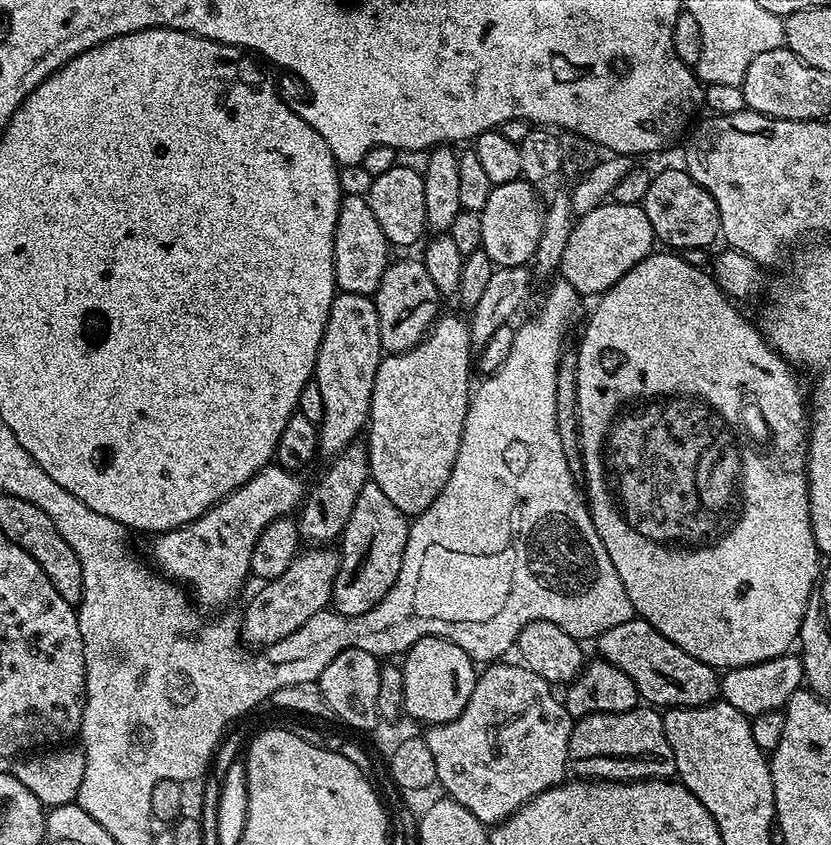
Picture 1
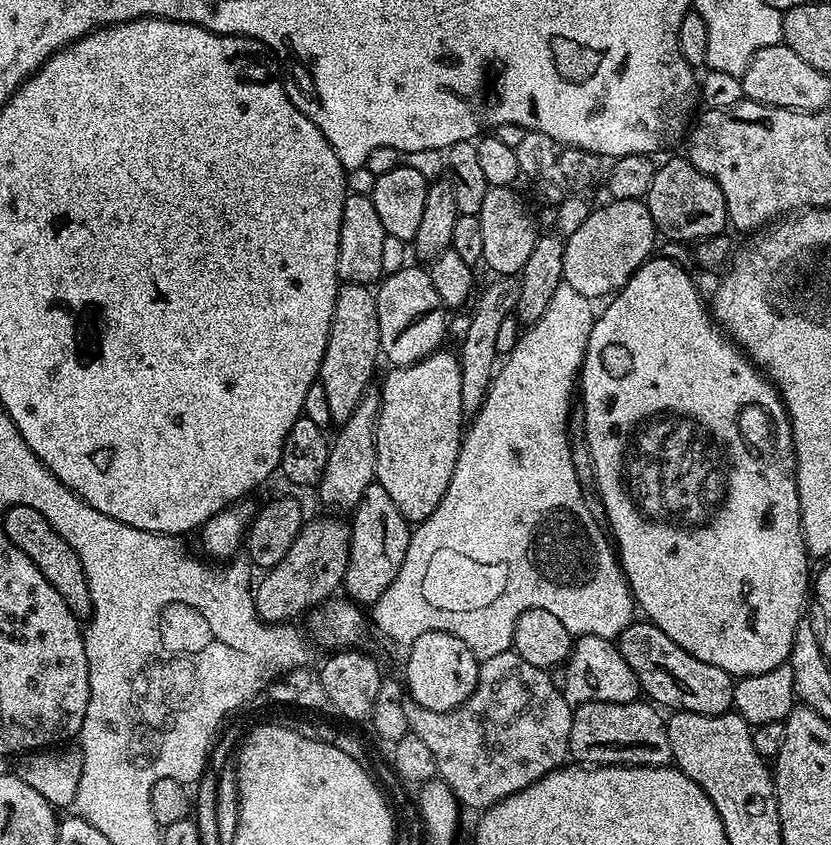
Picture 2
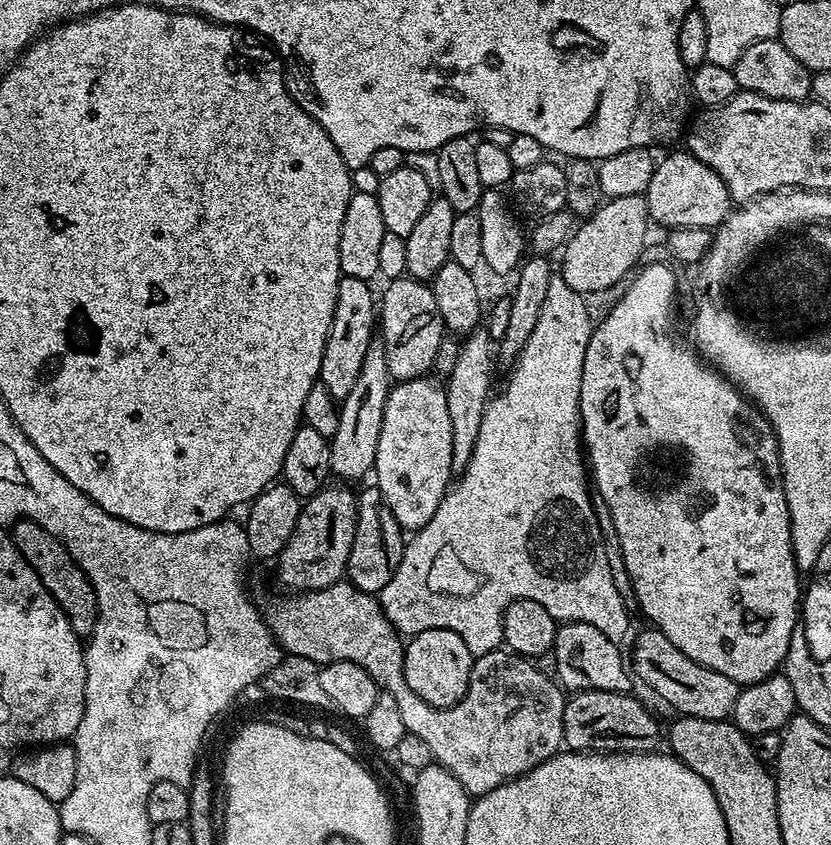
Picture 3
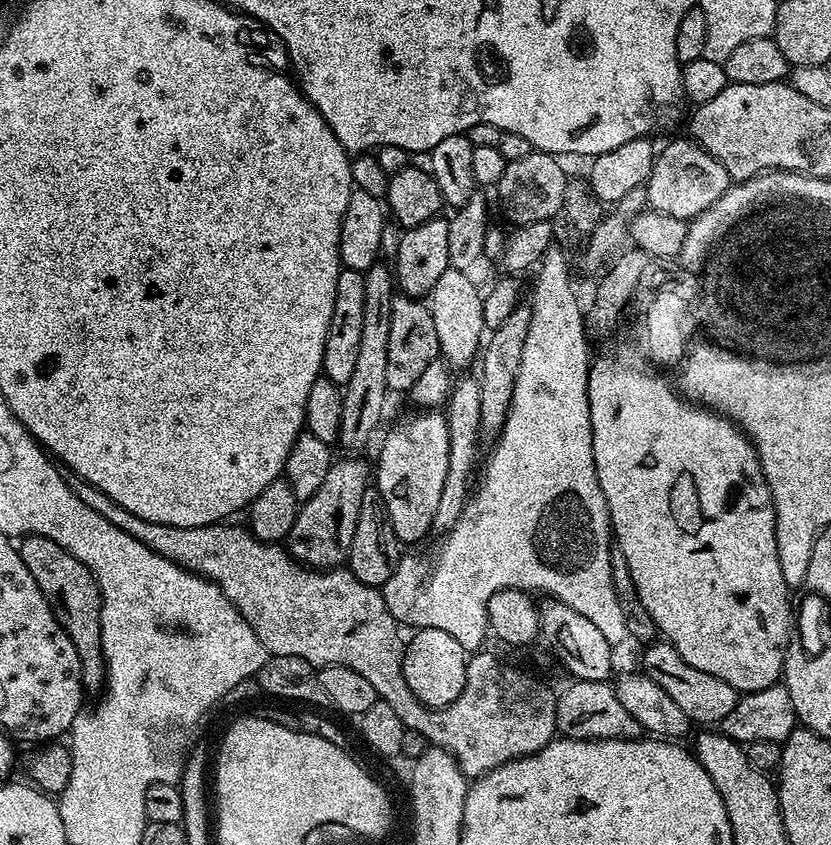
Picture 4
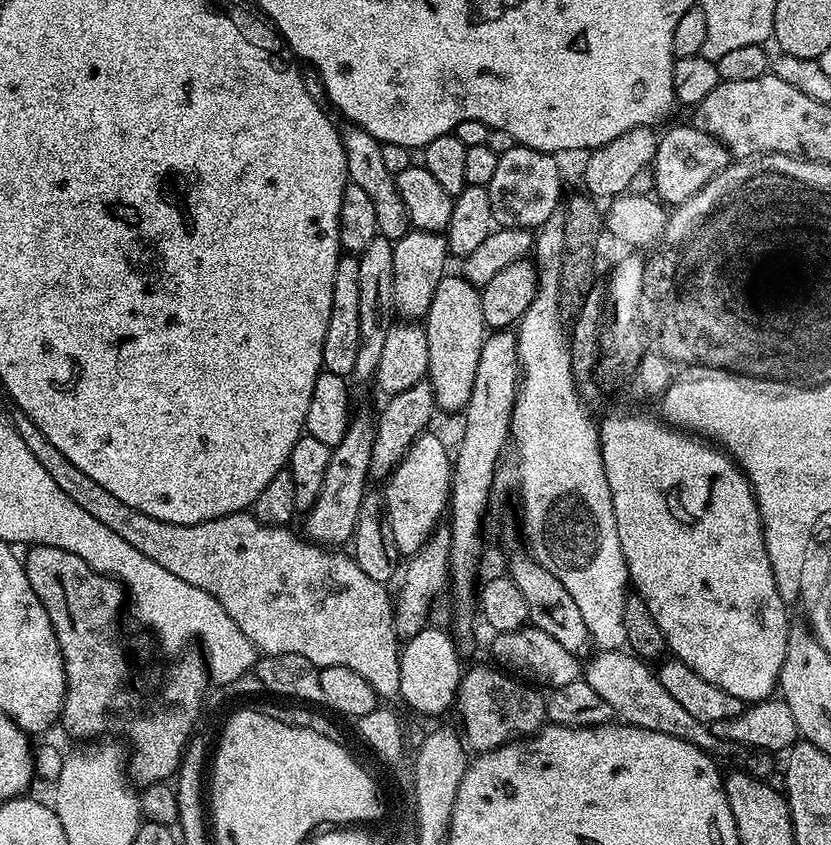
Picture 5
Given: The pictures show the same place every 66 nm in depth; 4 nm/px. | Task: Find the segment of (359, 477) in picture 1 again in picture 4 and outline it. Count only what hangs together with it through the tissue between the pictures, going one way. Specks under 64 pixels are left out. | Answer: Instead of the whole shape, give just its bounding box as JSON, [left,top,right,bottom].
[339,262,394,448]

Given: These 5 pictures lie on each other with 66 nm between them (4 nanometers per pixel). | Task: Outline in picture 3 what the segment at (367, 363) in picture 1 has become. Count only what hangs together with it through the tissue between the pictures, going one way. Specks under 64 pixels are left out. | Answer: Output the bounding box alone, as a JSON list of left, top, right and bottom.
[319,275,378,402]

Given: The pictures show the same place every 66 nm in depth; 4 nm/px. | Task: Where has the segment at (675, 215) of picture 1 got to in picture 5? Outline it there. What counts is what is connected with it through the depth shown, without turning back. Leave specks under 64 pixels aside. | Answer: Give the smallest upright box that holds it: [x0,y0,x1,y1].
[650,126,730,206]

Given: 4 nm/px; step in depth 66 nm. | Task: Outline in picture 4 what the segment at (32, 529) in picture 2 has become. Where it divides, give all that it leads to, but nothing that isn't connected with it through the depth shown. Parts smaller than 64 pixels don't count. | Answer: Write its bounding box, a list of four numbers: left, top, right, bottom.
[18,536,106,689]

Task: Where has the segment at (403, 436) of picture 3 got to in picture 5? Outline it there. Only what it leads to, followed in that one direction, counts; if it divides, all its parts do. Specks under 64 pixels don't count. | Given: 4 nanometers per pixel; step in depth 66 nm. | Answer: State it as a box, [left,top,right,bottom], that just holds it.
[382,432,452,558]

